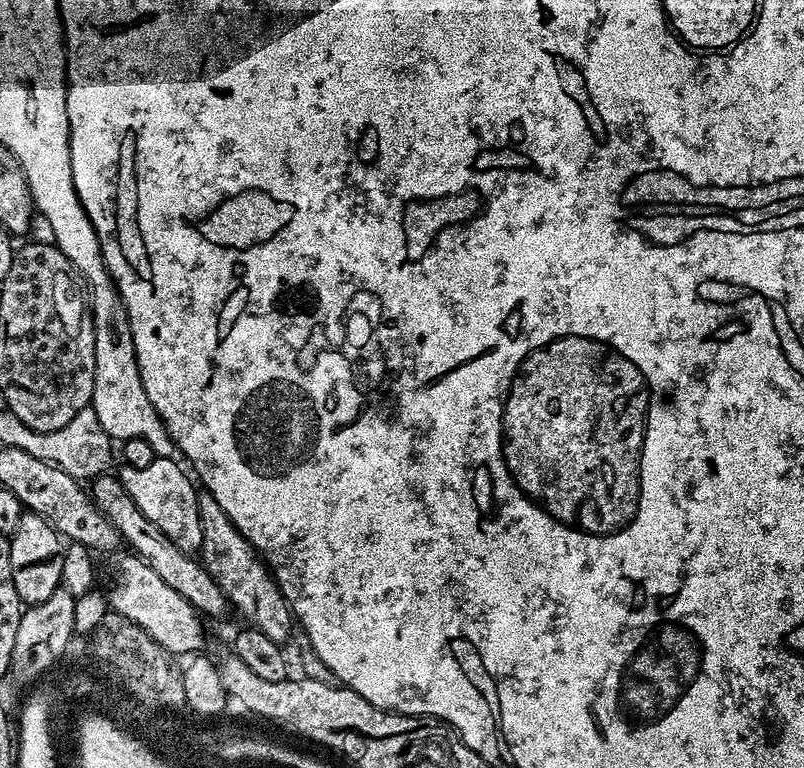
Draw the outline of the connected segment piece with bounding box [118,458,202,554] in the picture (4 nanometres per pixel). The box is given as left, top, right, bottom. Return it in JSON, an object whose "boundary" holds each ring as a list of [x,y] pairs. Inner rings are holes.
{"boundary":[[[156,459],[145,466],[143,470],[121,467],[118,479],[123,482],[124,488],[134,498],[138,510],[158,526],[183,552],[189,554],[199,553],[202,546],[202,522],[200,521],[200,501],[198,499],[198,488],[188,481],[189,473],[176,465],[175,459]],[[188,475],[188,476],[187,476]],[[196,487],[196,488],[195,488]]]}

